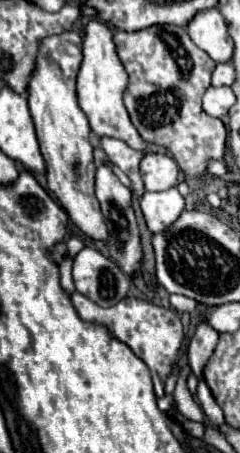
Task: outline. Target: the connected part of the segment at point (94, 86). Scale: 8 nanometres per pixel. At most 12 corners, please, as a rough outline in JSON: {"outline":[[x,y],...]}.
{"outline":[[91,20],[77,76],[91,130],[147,152],[123,106],[113,32]]}

